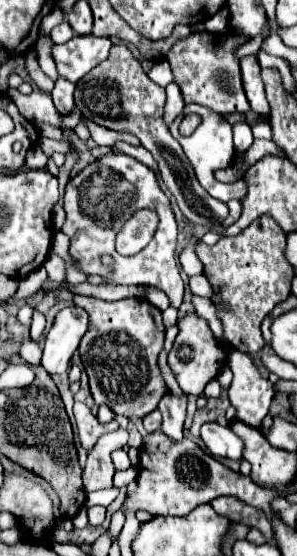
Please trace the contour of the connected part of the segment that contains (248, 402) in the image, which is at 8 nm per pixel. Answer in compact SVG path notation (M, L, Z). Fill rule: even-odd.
M238 350L228 354L228 366L234 372L232 386L228 390L230 402L236 408L236 418L248 426L260 428L262 418L268 414L274 398L274 384L264 378L254 360Z

